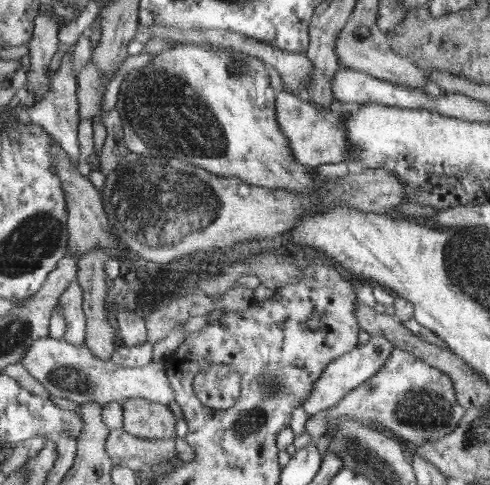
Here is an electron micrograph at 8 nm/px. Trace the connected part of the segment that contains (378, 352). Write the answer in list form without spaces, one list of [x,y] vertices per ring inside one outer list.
[[[371,336],[366,344],[358,344],[350,352],[336,358],[326,368],[322,376],[314,382],[315,387],[312,388],[307,402],[303,404],[306,414],[315,416],[318,412],[324,412],[324,410],[336,406],[344,398],[344,395],[347,395],[351,390],[357,389],[360,384],[366,382],[366,379],[385,366],[386,358],[390,357],[393,348],[392,343],[386,338]]]

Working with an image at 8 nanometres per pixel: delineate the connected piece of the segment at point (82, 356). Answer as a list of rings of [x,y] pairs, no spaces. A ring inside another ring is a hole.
[[[64,338],[37,340],[24,352],[20,362],[26,370],[48,388],[49,394],[66,398],[80,404],[98,402],[103,408],[108,402],[126,401],[131,398],[146,399],[163,405],[175,406],[174,388],[164,370],[163,363],[151,362],[147,366],[130,368],[117,366],[114,362],[99,360],[86,345],[74,346]]]

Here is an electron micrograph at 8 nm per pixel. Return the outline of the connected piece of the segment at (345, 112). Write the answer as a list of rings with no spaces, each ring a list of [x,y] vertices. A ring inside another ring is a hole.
[[[286,91],[277,93],[278,122],[280,129],[291,142],[293,156],[298,164],[308,167],[318,167],[335,163],[348,163],[351,156],[353,142],[349,140],[347,128],[343,126],[345,119],[353,112],[354,108],[340,106],[336,112],[329,108],[319,108],[310,99],[303,96],[295,96]]]

